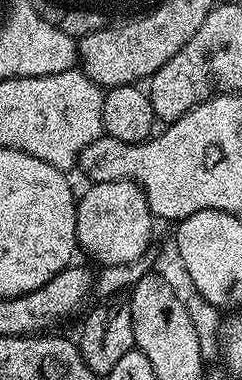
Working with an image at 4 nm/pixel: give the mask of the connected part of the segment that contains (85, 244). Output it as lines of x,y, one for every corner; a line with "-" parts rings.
117,180
89,188
76,204
75,237
78,248
103,267
128,264
146,254
153,218
142,186
133,181

